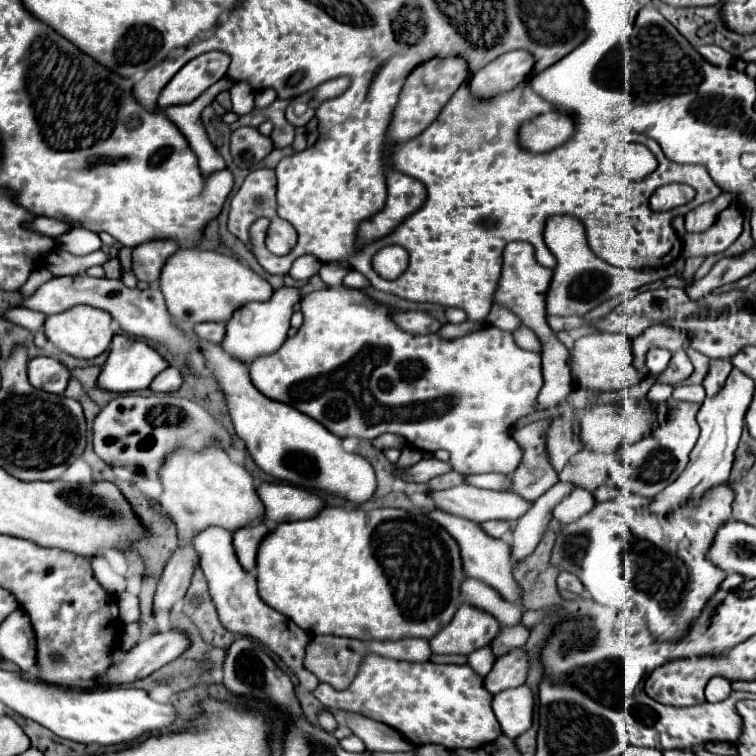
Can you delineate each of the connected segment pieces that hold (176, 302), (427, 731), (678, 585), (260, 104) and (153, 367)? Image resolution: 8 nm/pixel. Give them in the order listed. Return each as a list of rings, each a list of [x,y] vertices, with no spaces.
[[[177,250],[163,266],[159,278],[167,310],[181,322],[229,322],[237,306],[247,302],[267,302],[273,288],[235,256],[213,250]]]
[[[369,652],[347,690],[337,692],[333,686],[321,682],[313,690],[313,696],[329,710],[357,712],[393,726],[415,746],[439,744],[447,750],[481,748],[501,736],[501,726],[491,710],[493,696],[469,664],[399,662]]]
[[[721,484],[709,490],[701,502],[697,502],[697,506],[677,510],[669,516],[641,512],[639,506],[645,502],[647,498],[639,494],[619,492],[615,500],[597,504],[589,514],[567,524],[557,534],[551,564],[555,564],[559,570],[573,572],[583,582],[591,598],[603,606],[619,608],[619,598],[629,598],[635,608],[645,612],[649,632],[655,636],[655,640],[681,640],[689,634],[691,622],[703,612],[703,606],[707,606],[711,596],[719,592],[721,582],[727,578],[727,572],[719,570],[713,562],[707,562],[707,550],[711,548],[715,530],[719,530],[723,522],[731,520],[733,492],[727,484]]]
[[[273,88],[259,90],[259,92],[255,92],[255,108],[267,108],[275,102],[275,98],[277,98],[277,92]]]
[[[115,334],[111,342],[111,350],[109,350],[109,356],[107,356],[107,362],[103,364],[101,368],[101,374],[97,378],[97,386],[101,390],[107,390],[107,392],[117,392],[117,394],[123,394],[123,392],[135,392],[135,390],[143,390],[151,384],[151,380],[167,368],[167,362],[151,348],[147,346],[145,342],[141,340],[133,340],[129,336],[123,336],[123,334]]]

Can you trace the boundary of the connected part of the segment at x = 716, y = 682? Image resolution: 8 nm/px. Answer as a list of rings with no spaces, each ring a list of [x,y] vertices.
[[[713,678],[705,688],[707,702],[721,702],[731,694],[731,684],[725,678]]]

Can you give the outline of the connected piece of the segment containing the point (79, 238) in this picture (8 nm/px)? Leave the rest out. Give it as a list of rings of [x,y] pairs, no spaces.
[[[73,226],[71,232],[67,232],[65,236],[59,236],[55,238],[57,240],[57,246],[73,256],[87,256],[95,250],[99,250],[103,246],[99,234],[83,228],[83,226]]]

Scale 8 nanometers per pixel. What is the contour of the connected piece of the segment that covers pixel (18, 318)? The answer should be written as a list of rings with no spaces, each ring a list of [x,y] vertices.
[[[13,308],[7,312],[7,318],[31,332],[43,328],[43,322],[45,322],[45,314],[43,312],[37,312],[37,310],[27,310],[27,308]]]

